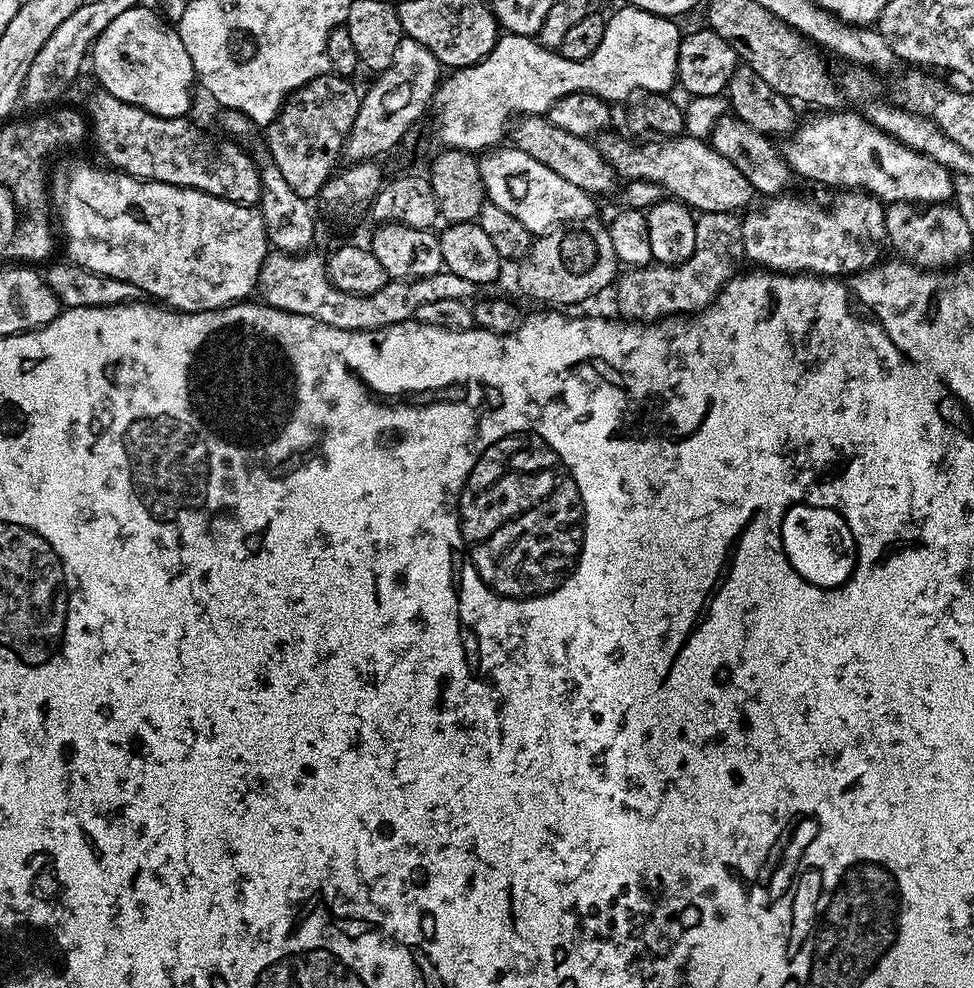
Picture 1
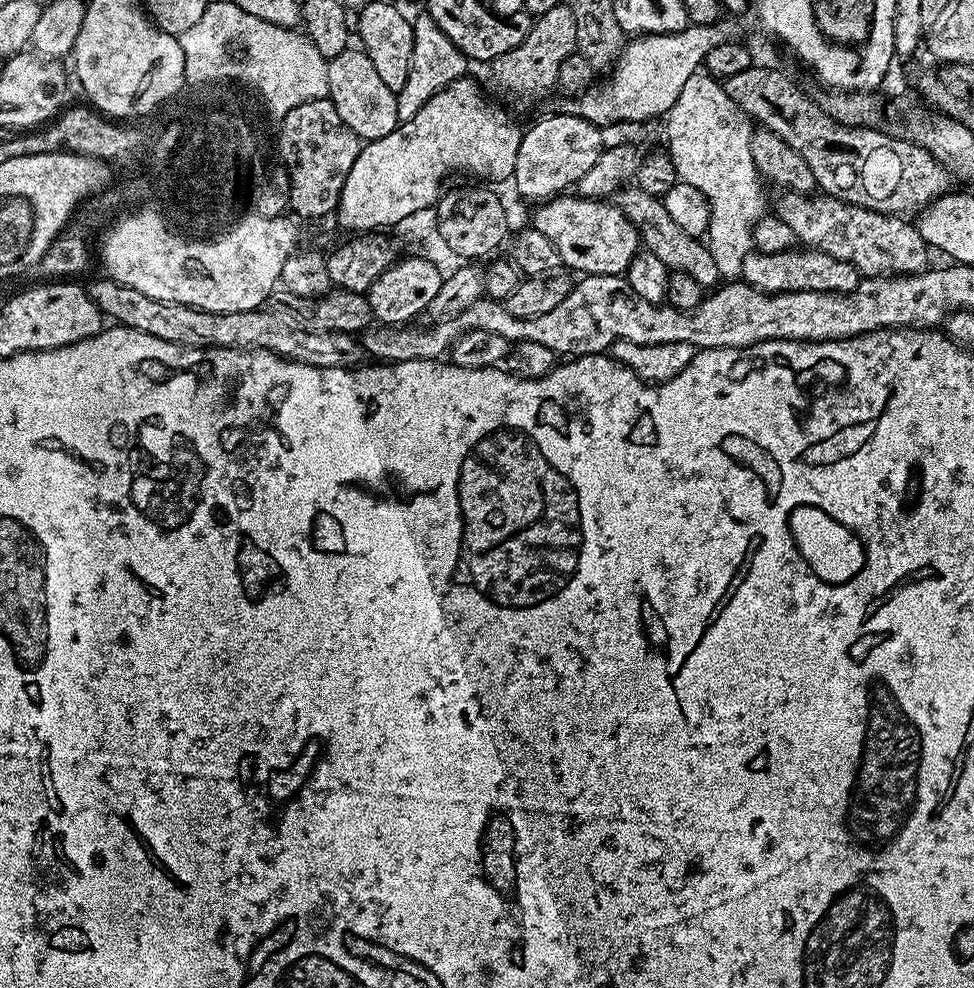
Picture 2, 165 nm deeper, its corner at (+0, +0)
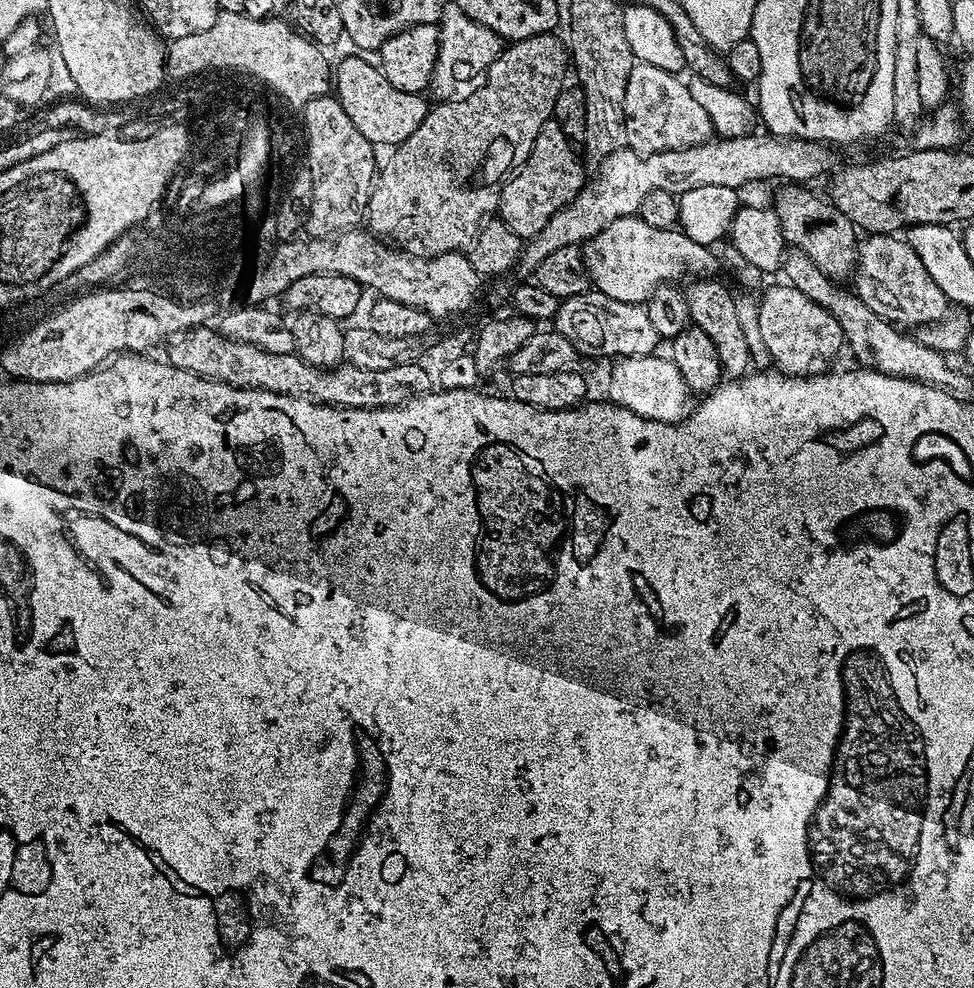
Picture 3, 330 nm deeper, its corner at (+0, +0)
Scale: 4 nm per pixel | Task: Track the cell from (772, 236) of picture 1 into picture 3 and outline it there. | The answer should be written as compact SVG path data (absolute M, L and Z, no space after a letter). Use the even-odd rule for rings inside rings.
M787 282L768 287L759 297L758 308L763 341L770 350L773 365L785 375L823 375L832 366L830 364L840 348L842 350L845 345L838 320Z

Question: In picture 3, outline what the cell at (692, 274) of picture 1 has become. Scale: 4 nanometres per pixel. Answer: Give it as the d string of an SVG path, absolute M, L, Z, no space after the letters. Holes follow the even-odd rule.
M671 355L621 356L608 372L608 396L613 404L622 406L627 412L638 414L644 420L666 422L675 426L689 415L687 408L690 393L682 370L674 366Z

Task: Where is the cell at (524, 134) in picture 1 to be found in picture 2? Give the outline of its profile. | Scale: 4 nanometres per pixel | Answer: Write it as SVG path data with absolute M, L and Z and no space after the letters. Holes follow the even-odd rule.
M624 186L616 193L614 203L622 210L622 214L626 214L626 218L630 218L632 225L640 229L641 245L659 261L664 262L669 270L690 274L690 278L694 278L694 282L698 282L706 290L715 289L721 283L718 265L714 263L714 254L710 254L707 243L686 234L686 230L682 230L682 226L678 226L674 218L670 218L670 210L666 210L661 197L646 194L646 190L635 186Z

